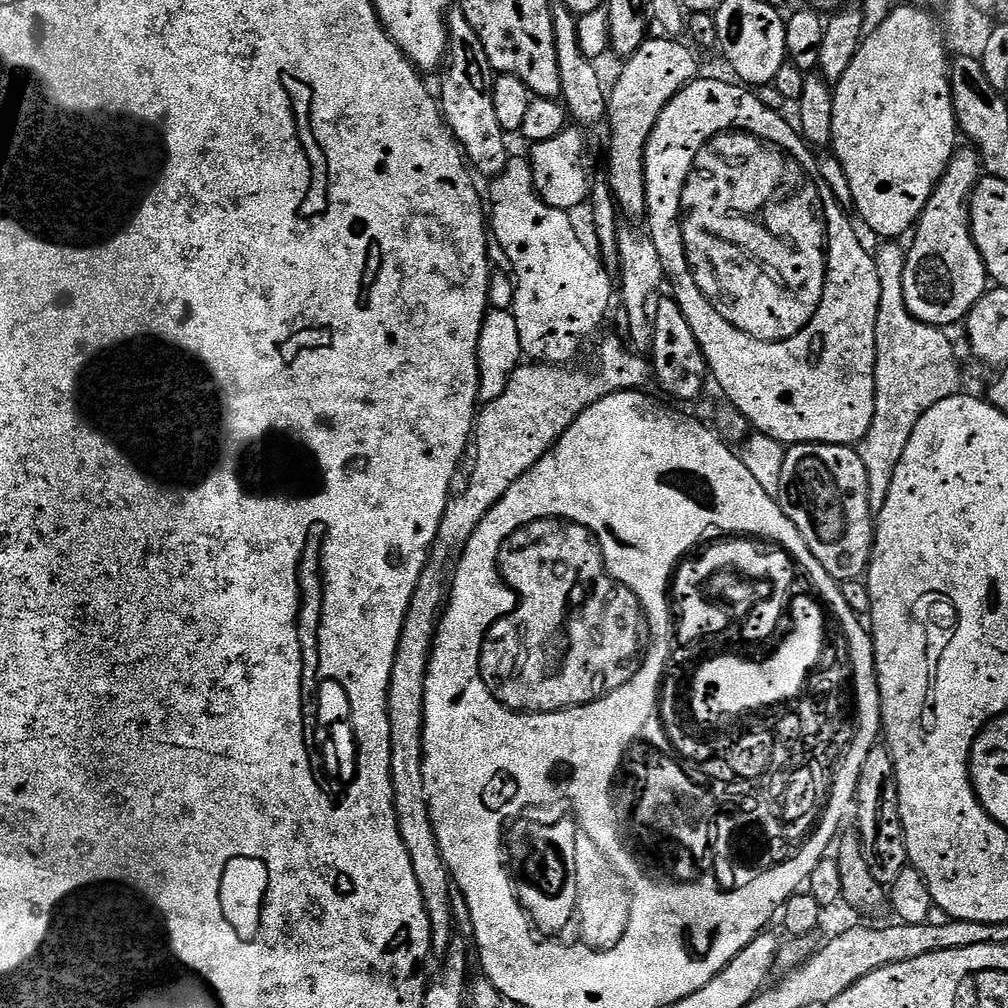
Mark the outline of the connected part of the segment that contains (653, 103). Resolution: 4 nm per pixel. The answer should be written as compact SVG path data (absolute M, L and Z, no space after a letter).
M676 38L652 39L645 39L644 45L623 61L624 69L607 93L606 127L612 131L612 137L608 140L606 175L617 209L624 216L645 215L650 196L644 185L644 148L662 110L698 76L696 52L687 43L680 44L684 42Z

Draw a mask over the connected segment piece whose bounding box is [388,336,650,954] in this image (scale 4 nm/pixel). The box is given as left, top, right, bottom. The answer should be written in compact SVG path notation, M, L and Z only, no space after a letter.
M608 336L600 344L600 353L596 356L596 365L587 372L584 368L576 368L572 366L557 366L555 363L543 362L524 362L520 367L514 370L514 374L510 374L510 382L506 382L506 390L502 390L502 394L498 394L498 398L494 398L494 402L484 404L479 409L474 425L474 452L476 448L476 461L472 464L472 473L468 476L468 485L461 490L460 496L453 495L449 499L446 510L442 514L442 522L438 526L438 534L434 538L432 548L428 552L428 561L422 570L422 574L418 578L418 582L414 586L414 598L410 598L410 606L406 610L406 622L402 626L402 634L398 642L398 650L394 654L394 666L390 670L390 686L388 687L388 717L390 718L390 774L392 775L392 789L394 790L394 806L396 807L396 817L398 818L398 830L402 834L402 842L406 842L406 850L410 850L410 866L414 866L414 878L418 878L418 886L422 890L422 898L426 902L426 910L430 918L430 926L432 927L432 946L437 953L443 954L447 950L454 927L452 927L452 896L454 900L454 885L450 879L450 873L446 862L442 858L440 848L436 845L436 835L434 834L434 826L430 818L430 810L426 802L426 782L422 782L422 766L424 765L424 695L426 694L426 678L428 677L428 660L432 657L432 643L436 640L436 625L440 623L442 609L448 599L450 591L450 577L455 569L456 561L460 559L460 555L464 553L466 542L470 542L470 534L474 534L474 530L478 530L478 522L482 522L482 518L486 518L486 514L496 505L506 494L506 490L510 490L510 486L514 486L514 482L518 482L518 478L522 478L522 474L526 474L538 461L546 455L547 452L558 442L558 438L562 438L562 434L576 421L578 414L585 412L590 406L594 406L594 402L598 402L602 398L606 398L615 392L625 390L640 390L645 387L644 383L650 380L650 364L643 355L637 354L623 339L619 340L616 336Z

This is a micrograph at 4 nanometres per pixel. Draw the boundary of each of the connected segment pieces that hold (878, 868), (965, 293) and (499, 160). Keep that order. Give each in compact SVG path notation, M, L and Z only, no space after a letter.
M873 746L870 754L866 754L866 762L862 762L854 801L854 820L855 816L860 823L858 835L864 848L864 865L880 884L890 886L909 863L906 830L902 826L902 810L898 802L898 778L887 747Z
M964 147L949 160L948 169L916 221L902 270L902 290L910 314L942 329L959 320L961 323L990 288L990 277L972 237L970 223L970 201L980 182L982 165L975 147Z
M459 10L449 11L446 17L448 25L448 51L442 65L444 77L440 80L438 99L440 110L448 129L460 145L465 161L477 177L493 178L502 174L510 157L506 133L498 126L498 114L494 111L494 73L482 42L470 26L466 14Z

